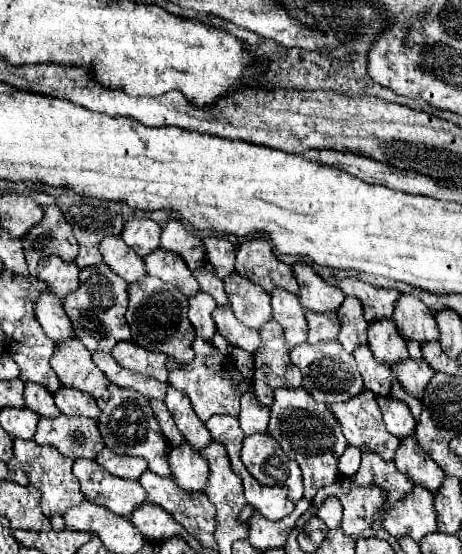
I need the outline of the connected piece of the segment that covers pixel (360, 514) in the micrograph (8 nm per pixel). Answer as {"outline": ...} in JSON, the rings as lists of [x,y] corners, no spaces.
{"outline":[[[341,476],[335,484],[321,488],[313,502],[317,508],[321,508],[327,498],[337,498],[343,504],[343,532],[357,534],[369,528],[369,520],[381,502],[381,490],[377,486],[357,488],[349,482],[349,478]]]}

